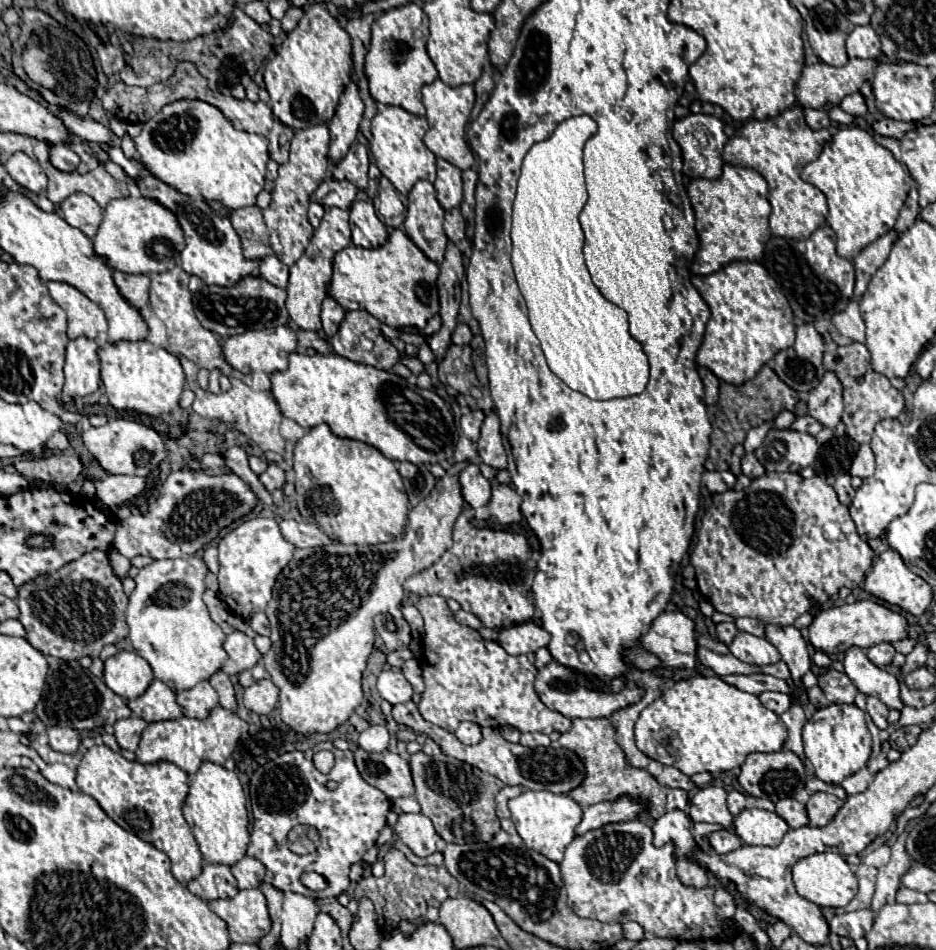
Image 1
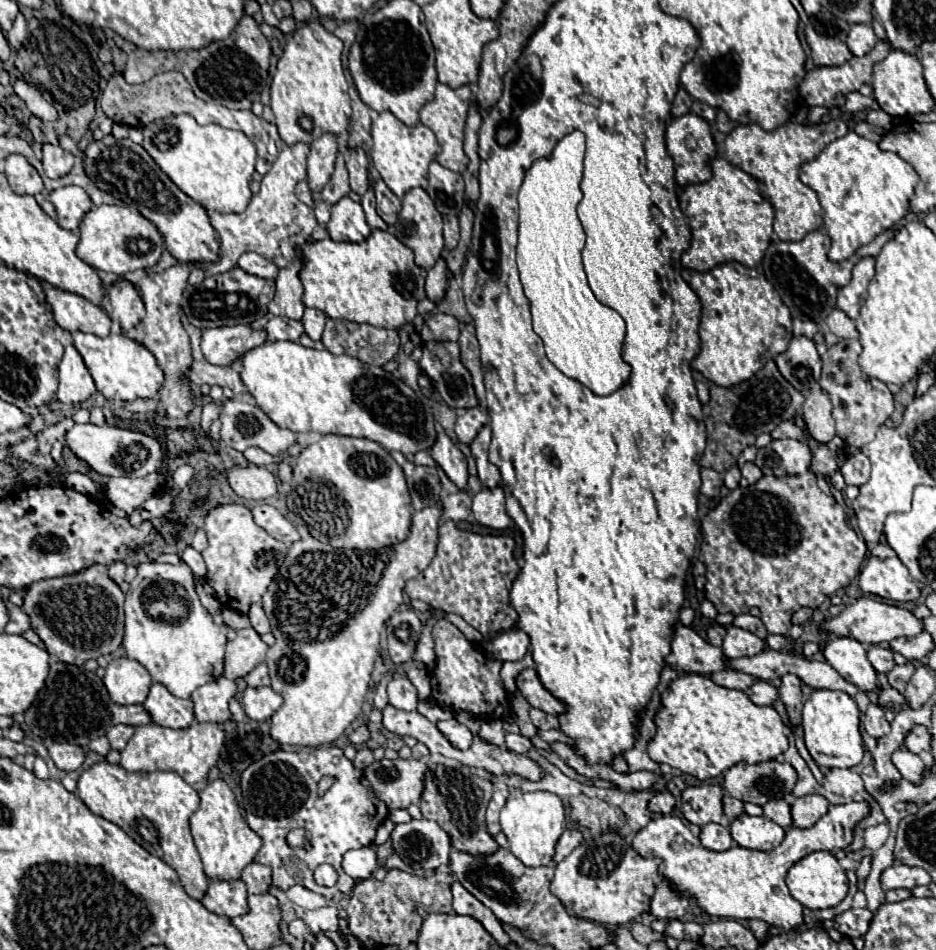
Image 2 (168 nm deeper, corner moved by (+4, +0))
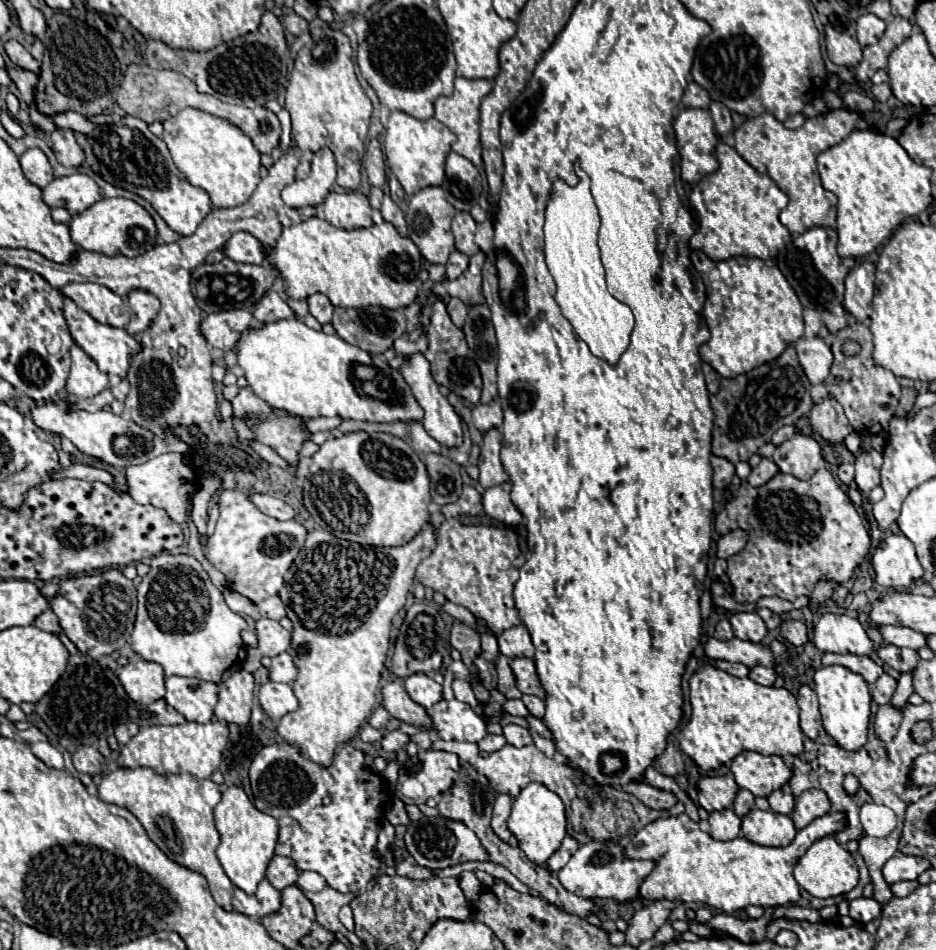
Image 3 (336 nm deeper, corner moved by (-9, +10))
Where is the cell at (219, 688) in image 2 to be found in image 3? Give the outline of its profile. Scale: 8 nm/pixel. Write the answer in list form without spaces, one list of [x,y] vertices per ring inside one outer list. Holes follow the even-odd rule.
[[[236,669],[232,677],[218,683],[218,689],[214,715],[226,723],[248,725],[254,699],[254,677],[244,669]]]

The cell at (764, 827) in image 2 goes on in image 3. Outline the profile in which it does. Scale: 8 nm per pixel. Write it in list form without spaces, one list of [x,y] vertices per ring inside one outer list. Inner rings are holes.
[[[754,807],[742,819],[742,831],[744,837],[750,839],[752,843],[772,847],[786,847],[796,835],[792,817],[774,811],[762,811],[758,807]]]

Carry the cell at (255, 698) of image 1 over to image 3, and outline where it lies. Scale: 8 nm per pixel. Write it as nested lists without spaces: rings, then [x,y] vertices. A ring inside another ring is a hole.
[[[274,681],[264,683],[258,691],[258,699],[262,709],[268,713],[272,721],[280,721],[286,713],[298,709],[298,699],[292,687],[286,683],[274,683]]]

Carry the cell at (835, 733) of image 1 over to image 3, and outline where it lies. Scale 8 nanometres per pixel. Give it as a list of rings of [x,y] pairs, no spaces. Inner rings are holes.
[[[822,667],[814,675],[814,691],[820,701],[822,725],[826,733],[842,745],[846,751],[858,751],[868,741],[868,723],[870,723],[870,701],[872,695],[868,691],[868,683],[846,667]]]

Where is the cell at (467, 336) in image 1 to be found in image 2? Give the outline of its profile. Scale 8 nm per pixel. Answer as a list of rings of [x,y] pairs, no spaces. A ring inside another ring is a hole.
[[[433,313],[421,331],[423,341],[455,341],[459,337],[459,321],[453,315]]]

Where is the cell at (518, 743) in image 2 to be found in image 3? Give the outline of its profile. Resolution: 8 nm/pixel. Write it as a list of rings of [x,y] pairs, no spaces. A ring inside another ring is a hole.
[[[508,723],[504,725],[504,737],[510,745],[514,747],[524,747],[524,745],[532,745],[532,737],[528,733],[528,729],[520,727],[520,725],[514,725],[514,723]]]

